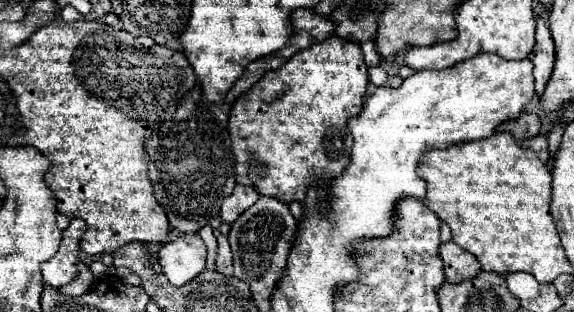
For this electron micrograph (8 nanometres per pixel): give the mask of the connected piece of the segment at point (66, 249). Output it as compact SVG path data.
M74 218L70 226L62 232L62 244L56 256L42 264L42 278L48 286L60 288L78 276L80 240L84 232L86 232L86 224L80 218Z

